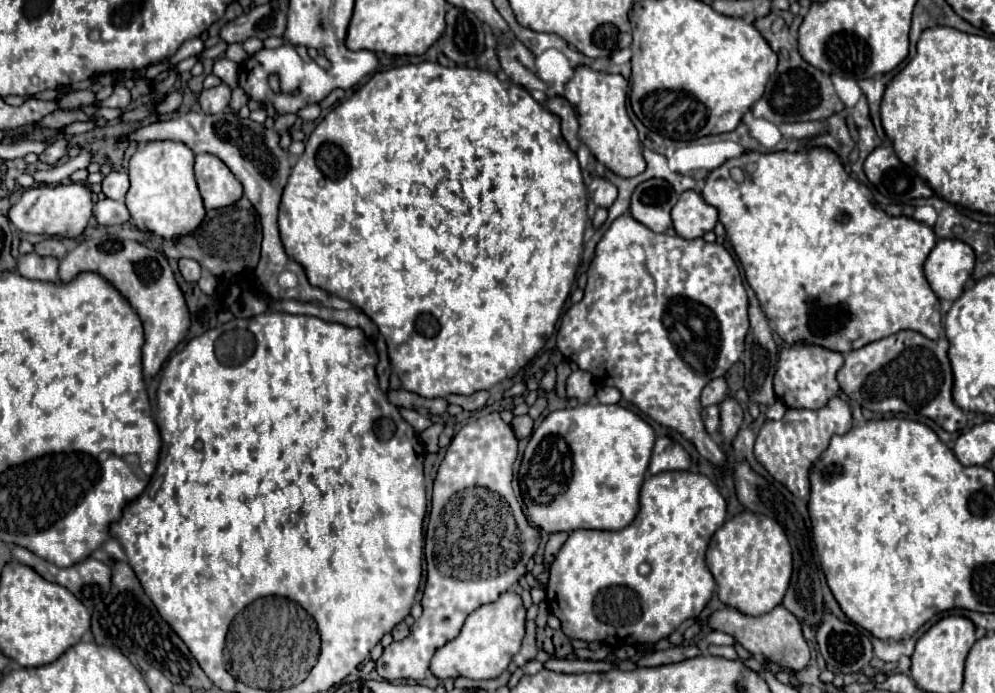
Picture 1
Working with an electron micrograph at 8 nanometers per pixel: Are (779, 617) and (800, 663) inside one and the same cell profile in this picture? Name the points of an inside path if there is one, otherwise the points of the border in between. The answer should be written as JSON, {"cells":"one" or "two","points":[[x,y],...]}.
{"cells":"one","points":[[788,644]]}

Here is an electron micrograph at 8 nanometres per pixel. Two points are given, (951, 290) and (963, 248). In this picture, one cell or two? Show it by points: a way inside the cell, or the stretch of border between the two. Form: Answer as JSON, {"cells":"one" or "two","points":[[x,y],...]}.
{"cells":"one","points":[[947,280]]}

